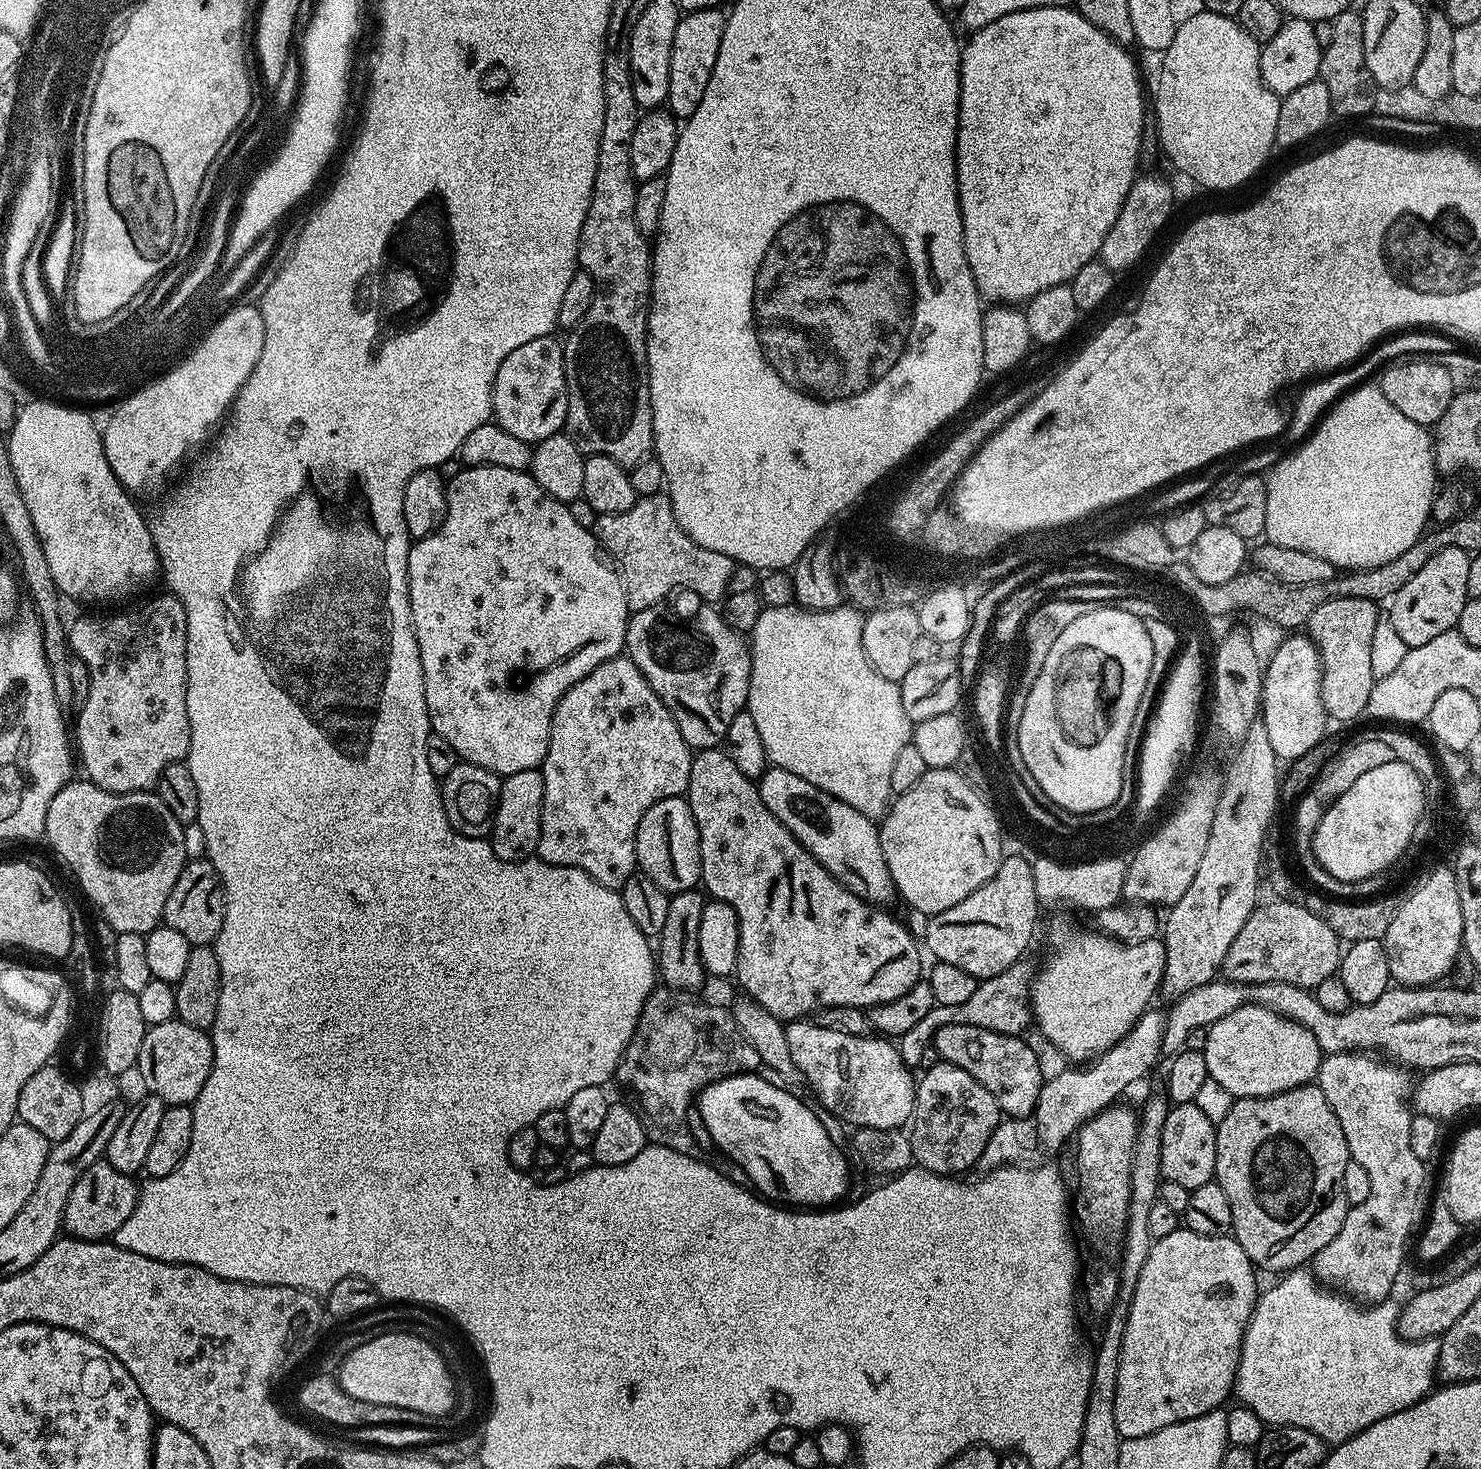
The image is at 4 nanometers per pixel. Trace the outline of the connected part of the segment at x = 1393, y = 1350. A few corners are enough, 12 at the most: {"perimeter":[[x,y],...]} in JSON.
{"perimeter":[[1316,1285],[1259,1293],[1234,1396],[1335,1446],[1433,1391],[1439,1339]]}

